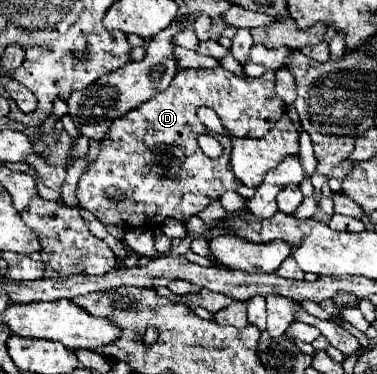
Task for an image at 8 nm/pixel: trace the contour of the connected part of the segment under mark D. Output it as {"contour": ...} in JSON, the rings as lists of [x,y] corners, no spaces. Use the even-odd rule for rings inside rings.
{"contour":[[[223,67],[179,71],[177,77],[171,81],[171,85],[163,93],[143,103],[139,109],[131,109],[131,113],[117,117],[111,123],[107,137],[101,141],[99,157],[91,163],[89,171],[81,175],[79,179],[79,187],[77,187],[79,207],[89,209],[105,227],[117,227],[123,231],[133,225],[139,225],[141,217],[149,225],[161,225],[167,217],[187,221],[191,215],[207,207],[211,201],[219,199],[221,193],[241,187],[241,181],[229,171],[231,139],[233,137],[263,137],[275,125],[275,121],[283,115],[283,111],[285,111],[285,105],[275,95],[275,73],[263,73],[263,77],[251,79],[251,77],[237,77]],[[199,107],[211,107],[219,115],[227,131],[225,135],[215,135],[215,139],[223,145],[223,155],[217,161],[203,155],[201,147],[197,145],[197,135],[207,131],[205,125],[197,119]],[[109,187],[115,187],[117,191],[121,191],[123,195],[121,201],[107,197]]]}

